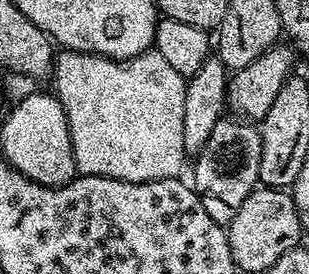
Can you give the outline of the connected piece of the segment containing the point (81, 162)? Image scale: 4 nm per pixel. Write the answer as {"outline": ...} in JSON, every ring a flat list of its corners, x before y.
{"outline":[[155,49,144,51,142,55,136,55,134,59,105,59,101,55,87,55,83,51,66,51,62,50,56,56,51,80,57,88,55,94,65,108,65,120,69,126,69,136,73,146,73,156,77,166,78,176,98,175,99,177,111,177,119,181,131,181,132,183,146,183,147,181,159,181,160,179,176,179,182,173,181,166,187,163,185,146,183,145,183,101,185,100,186,76,175,73,171,65,164,59,163,53]]}

